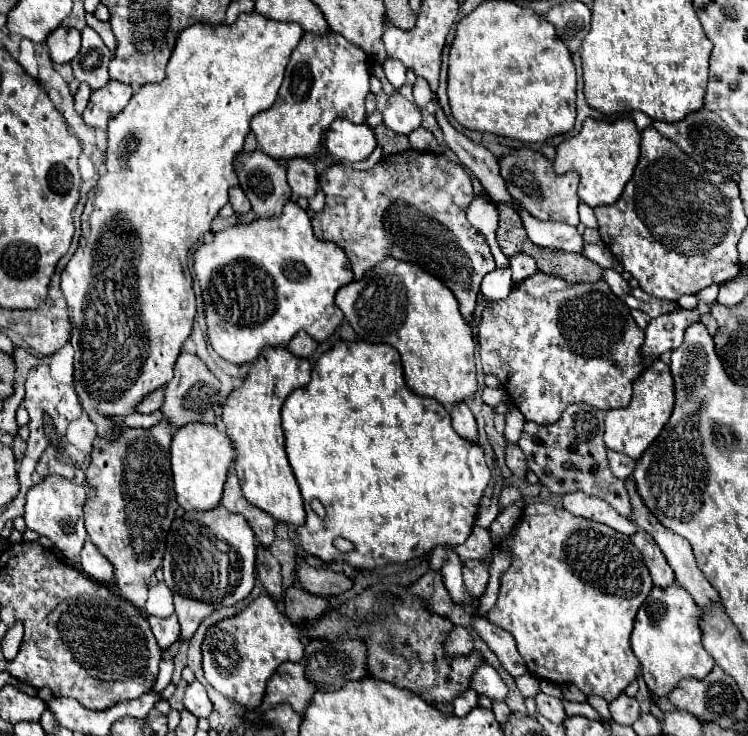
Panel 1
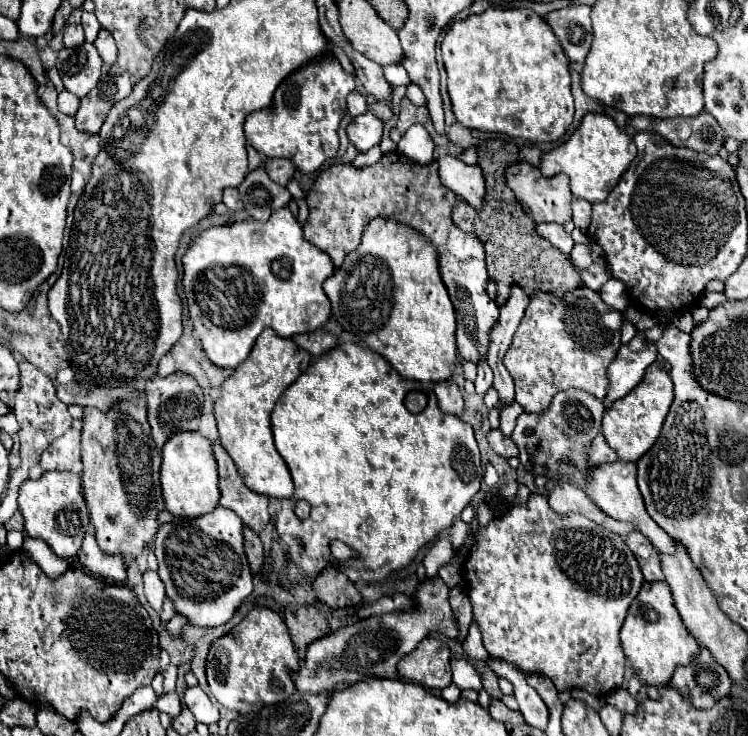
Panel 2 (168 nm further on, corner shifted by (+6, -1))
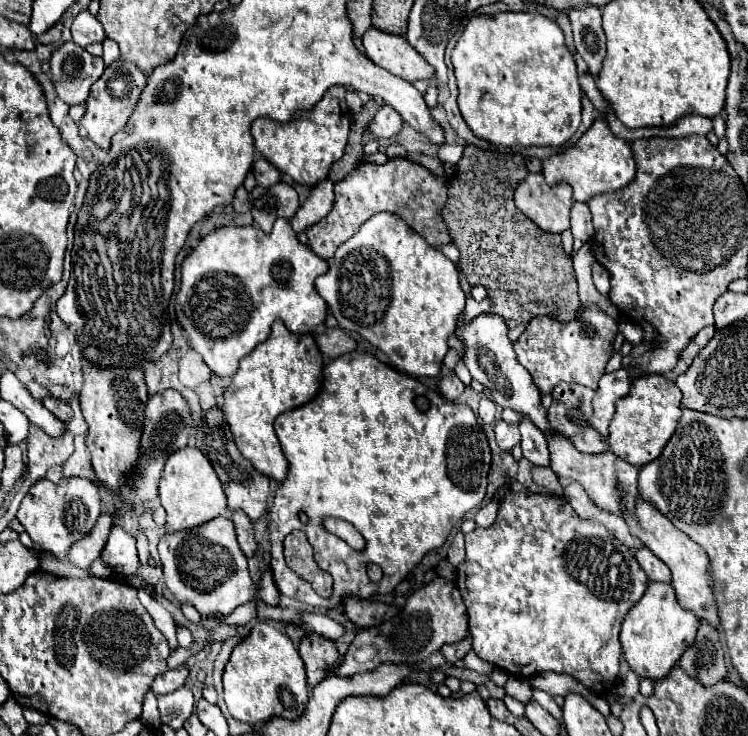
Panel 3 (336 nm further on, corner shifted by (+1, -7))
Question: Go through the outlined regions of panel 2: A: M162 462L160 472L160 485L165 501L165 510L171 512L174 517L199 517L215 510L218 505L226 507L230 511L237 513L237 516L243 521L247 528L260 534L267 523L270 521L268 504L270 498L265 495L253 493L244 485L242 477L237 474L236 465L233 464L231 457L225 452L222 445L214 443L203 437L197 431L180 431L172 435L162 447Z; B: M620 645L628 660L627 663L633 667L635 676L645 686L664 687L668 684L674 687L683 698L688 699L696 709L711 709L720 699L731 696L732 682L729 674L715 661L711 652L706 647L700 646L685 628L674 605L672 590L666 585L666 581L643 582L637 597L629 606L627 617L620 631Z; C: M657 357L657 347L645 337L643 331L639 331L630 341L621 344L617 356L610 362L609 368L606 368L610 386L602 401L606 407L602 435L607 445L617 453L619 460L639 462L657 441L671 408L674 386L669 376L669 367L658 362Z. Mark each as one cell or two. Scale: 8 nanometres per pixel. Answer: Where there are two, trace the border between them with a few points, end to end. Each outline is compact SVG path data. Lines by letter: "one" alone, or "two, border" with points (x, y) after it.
A: two, border (212, 444), (212, 452), (217, 465), (219, 504)
B: two, border (702, 647), (689, 664), (679, 665), (673, 671), (668, 683)
C: two, border (656, 360), (644, 371), (640, 380), (624, 396), (615, 400), (606, 408)

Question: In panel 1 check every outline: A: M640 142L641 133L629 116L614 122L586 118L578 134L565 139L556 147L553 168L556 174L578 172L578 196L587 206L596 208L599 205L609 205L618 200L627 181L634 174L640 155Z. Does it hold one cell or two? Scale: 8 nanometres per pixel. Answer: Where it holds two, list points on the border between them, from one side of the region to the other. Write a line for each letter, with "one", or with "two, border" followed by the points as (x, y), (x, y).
A: one

